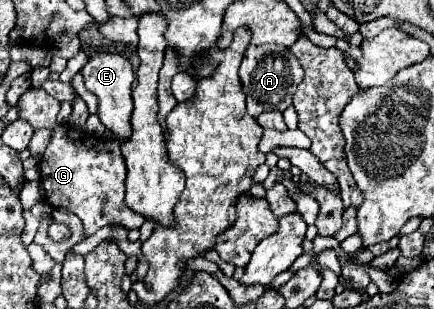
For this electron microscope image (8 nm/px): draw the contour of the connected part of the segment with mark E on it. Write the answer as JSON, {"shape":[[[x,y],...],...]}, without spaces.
{"shape":[[[97,53],[93,57],[89,57],[89,61],[85,63],[85,67],[81,69],[83,77],[85,77],[85,87],[97,97],[99,101],[99,119],[101,123],[119,139],[125,141],[131,137],[133,129],[131,129],[131,111],[133,111],[133,99],[131,99],[131,85],[135,81],[131,63],[117,53]]]}

